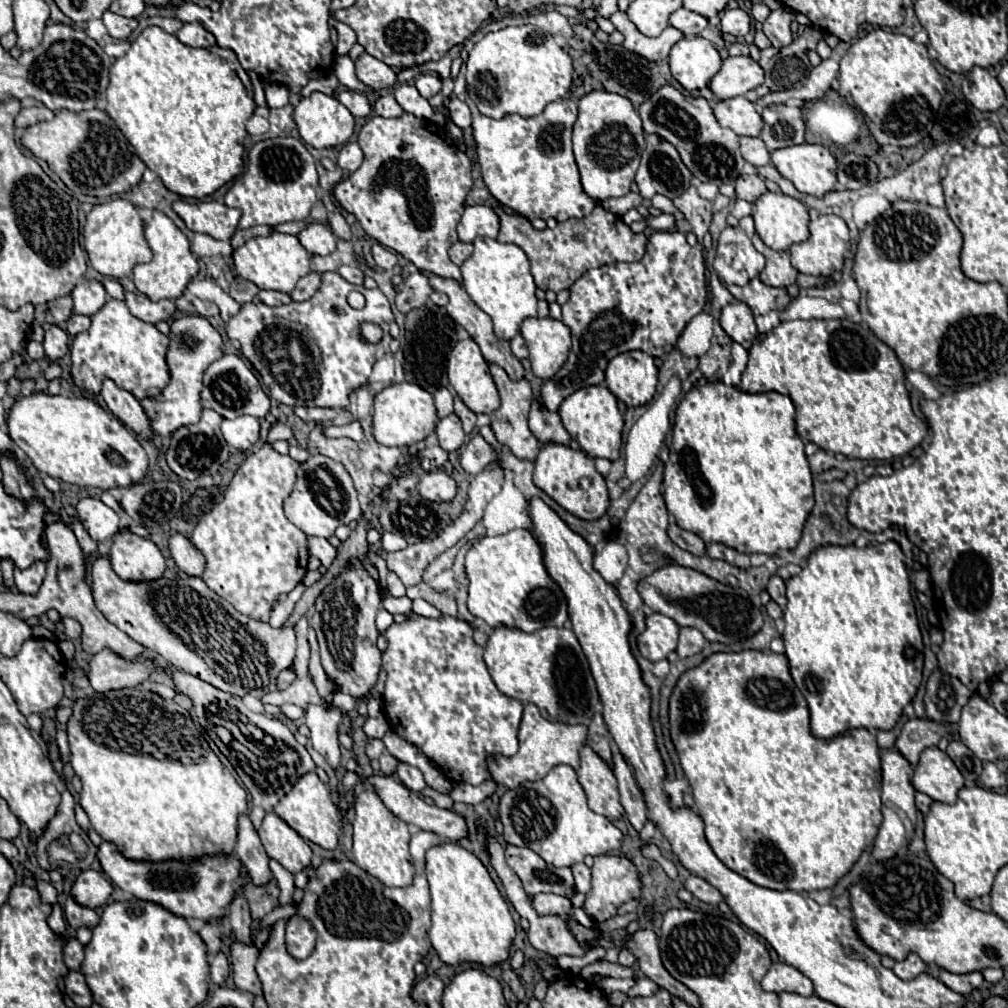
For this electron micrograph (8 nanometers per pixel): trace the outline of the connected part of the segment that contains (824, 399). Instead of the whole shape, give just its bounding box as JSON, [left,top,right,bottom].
[740,320,928,460]

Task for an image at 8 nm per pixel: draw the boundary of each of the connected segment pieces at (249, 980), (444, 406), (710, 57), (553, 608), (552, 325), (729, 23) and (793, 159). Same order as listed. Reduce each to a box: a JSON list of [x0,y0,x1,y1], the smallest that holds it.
[[232,942,262,996],[434,388,452,418],[670,38,720,90],[466,530,568,632],[520,318,570,380],[720,8,750,38],[772,144,836,196]]

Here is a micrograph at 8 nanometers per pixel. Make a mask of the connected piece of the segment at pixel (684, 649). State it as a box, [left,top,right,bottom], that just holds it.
[676,628,706,658]

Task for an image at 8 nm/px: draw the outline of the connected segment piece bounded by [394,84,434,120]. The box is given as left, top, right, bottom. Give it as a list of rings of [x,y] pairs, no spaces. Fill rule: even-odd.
[[[400,84],[396,90],[394,90],[394,98],[396,98],[396,102],[406,110],[406,112],[410,112],[410,114],[414,114],[414,116],[418,116],[418,118],[432,118],[432,114],[434,114],[434,110],[432,110],[432,106],[428,104],[428,100],[426,98],[422,98],[420,96],[420,92],[416,90],[416,86],[412,86],[412,84]]]

